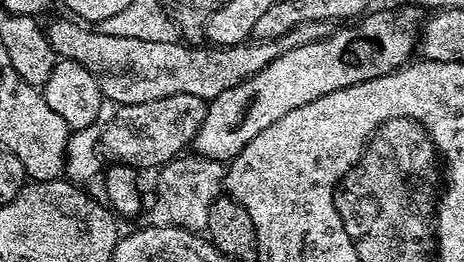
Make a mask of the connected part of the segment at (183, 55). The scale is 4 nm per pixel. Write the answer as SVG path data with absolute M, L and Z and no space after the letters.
M66 18L57 19L45 27L51 49L60 58L83 65L83 69L95 77L102 96L111 104L122 107L139 105L143 101L159 101L175 97L179 93L187 93L206 101L214 99L219 97L219 93L232 89L247 77L259 73L259 69L271 65L271 61L275 61L275 57L283 52L299 45L307 45L311 41L319 41L331 31L330 24L325 21L304 23L278 39L257 39L237 43L233 47L219 47L186 45L181 41L168 43L155 39L138 41L135 37L111 37L109 33L82 25L76 18Z

